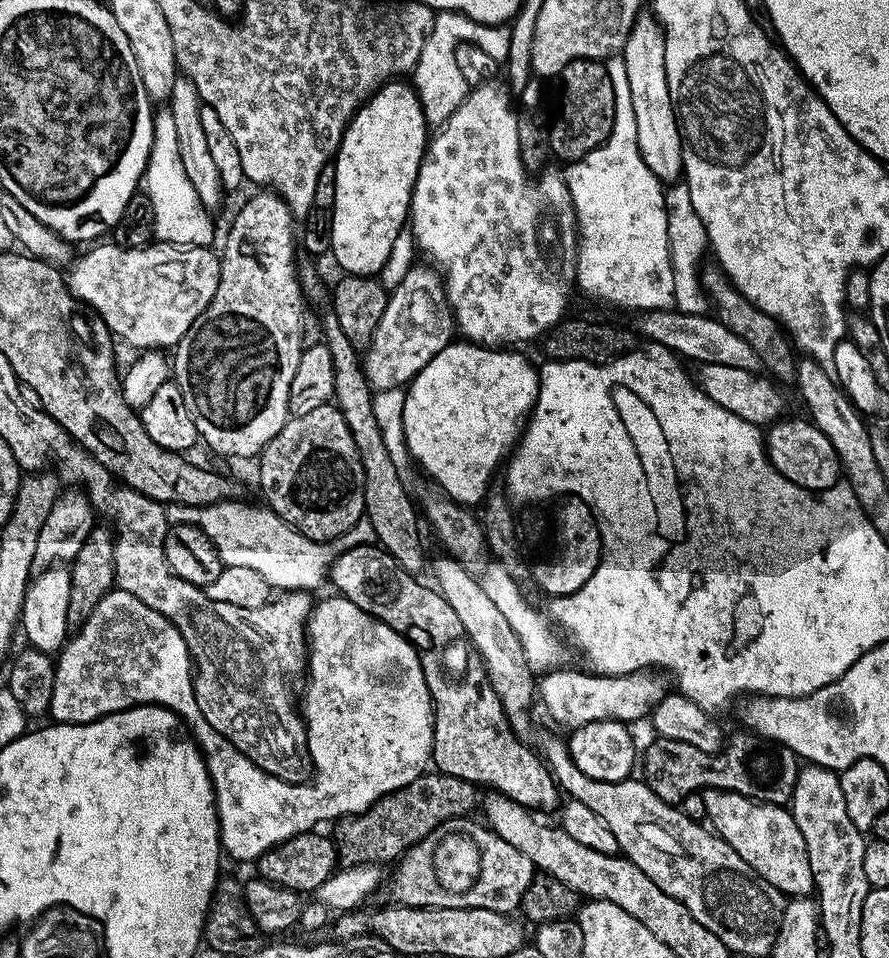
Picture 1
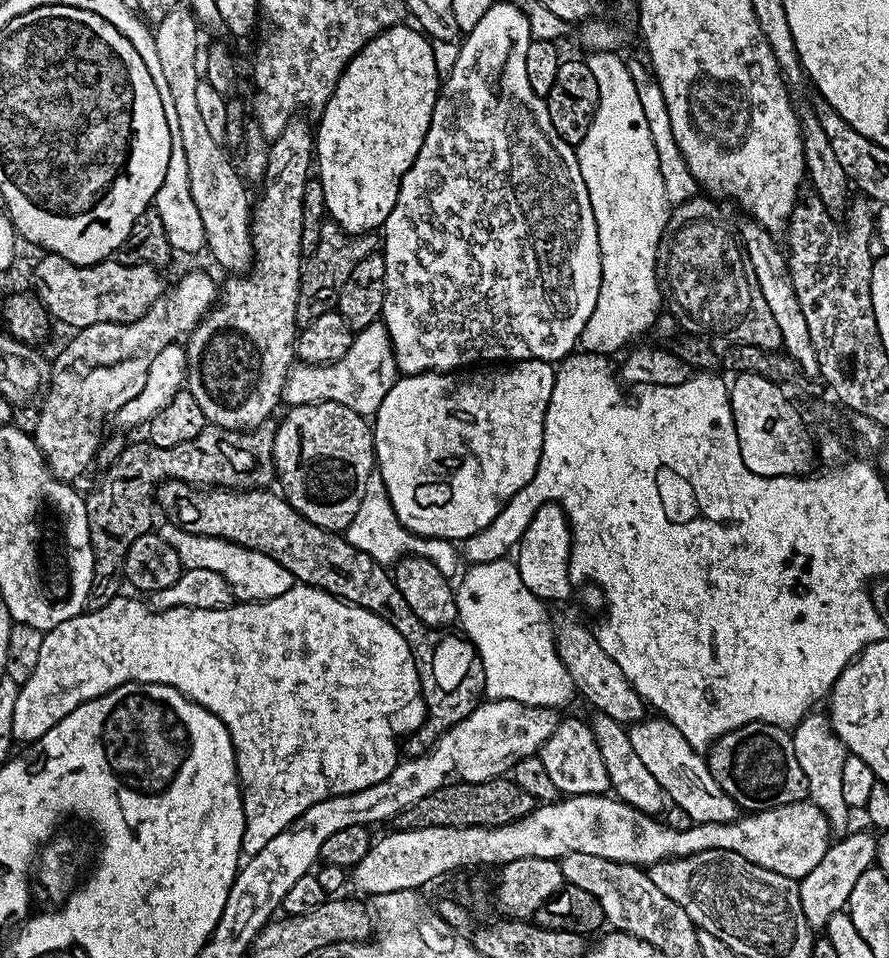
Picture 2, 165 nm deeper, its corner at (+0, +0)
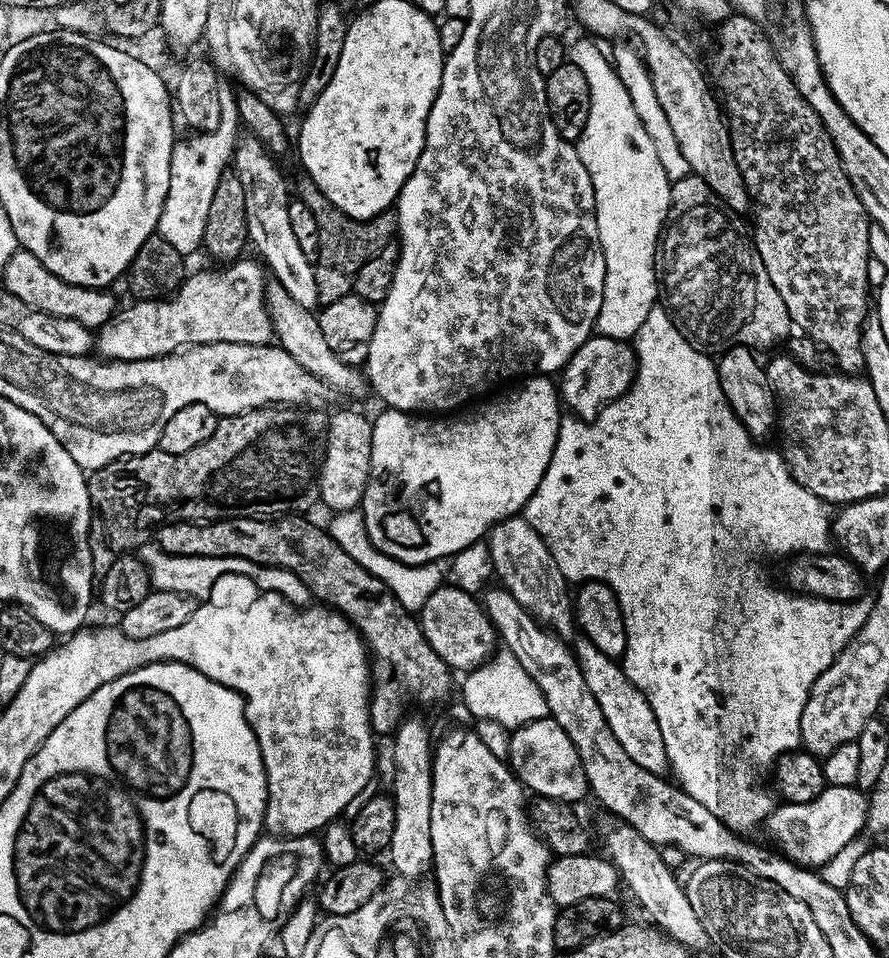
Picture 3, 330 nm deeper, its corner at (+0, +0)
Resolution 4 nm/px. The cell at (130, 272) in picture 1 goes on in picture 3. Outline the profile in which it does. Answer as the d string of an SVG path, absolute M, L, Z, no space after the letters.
M23 250L12 252L10 262L6 262L6 270L2 274L2 286L14 298L22 298L26 306L34 306L46 314L54 314L58 318L74 318L74 322L82 322L82 326L99 330L115 317L118 311L116 300L108 288L87 288L66 282L58 278L58 274L50 274L34 254Z

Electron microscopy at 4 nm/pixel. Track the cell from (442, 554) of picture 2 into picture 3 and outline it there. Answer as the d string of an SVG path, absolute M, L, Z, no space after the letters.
M361 509L337 512L330 519L332 520L330 525L328 525L328 531L334 540L346 550L346 554L349 554L350 558L354 558L360 566L369 570L375 577L378 577L408 611L418 612L428 600L428 596L430 596L432 591L443 583L444 570L439 563L404 564L400 560L392 559L377 550L366 534L364 513Z

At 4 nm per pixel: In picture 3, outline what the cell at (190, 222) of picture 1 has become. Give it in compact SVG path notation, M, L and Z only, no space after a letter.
M224 92L222 118L214 130L199 134L188 134L192 136L186 137L185 140L177 139L172 146L170 190L166 194L166 202L162 206L158 234L162 238L166 238L166 242L170 242L170 246L174 246L174 250L178 250L180 255L185 258L191 257L191 252L197 251L199 253L201 251L204 242L204 231L206 230L206 213L210 210L211 200L214 199L214 186L218 186L218 178L229 167L236 150L238 139L236 126L238 127L240 116L239 112L232 112L233 98L235 96L228 96L228 92Z

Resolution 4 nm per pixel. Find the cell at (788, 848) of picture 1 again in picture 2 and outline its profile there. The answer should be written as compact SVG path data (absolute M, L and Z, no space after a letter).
M645 718L628 728L630 746L634 746L634 754L642 758L646 770L654 774L658 786L662 786L665 797L673 805L682 807L693 819L694 824L709 824L710 822L726 822L729 824L737 819L738 809L736 804L722 790L722 786L708 769L708 761L701 753L695 752L682 738L682 730L663 718Z

